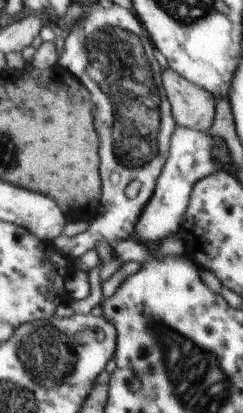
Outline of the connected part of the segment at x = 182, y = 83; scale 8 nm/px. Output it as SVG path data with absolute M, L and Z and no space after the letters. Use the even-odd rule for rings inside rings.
M170 67L163 71L163 87L178 126L199 132L206 132L212 127L216 115L213 95Z

